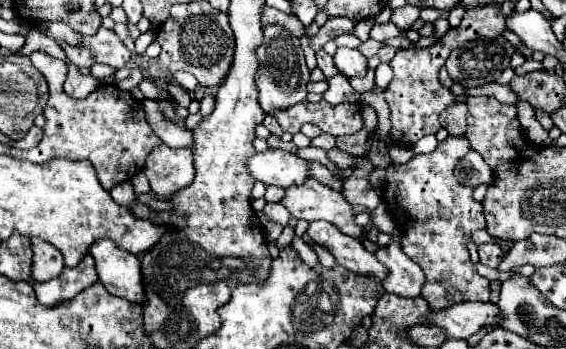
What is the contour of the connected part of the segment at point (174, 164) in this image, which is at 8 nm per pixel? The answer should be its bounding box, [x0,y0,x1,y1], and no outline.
[144,144,194,198]

